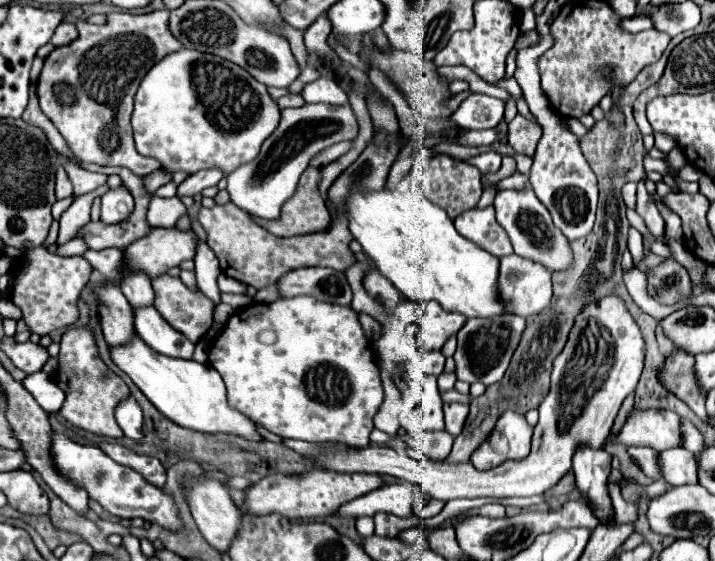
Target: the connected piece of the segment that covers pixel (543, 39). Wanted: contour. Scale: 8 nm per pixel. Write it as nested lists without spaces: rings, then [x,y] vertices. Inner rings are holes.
[[[548,2],[544,12],[536,16],[536,32],[538,32],[538,42],[532,46],[526,46],[518,50],[518,68],[516,68],[516,82],[520,84],[526,102],[530,106],[532,116],[544,130],[544,136],[538,144],[538,152],[534,156],[534,164],[530,170],[530,184],[532,190],[536,192],[538,200],[548,208],[548,212],[554,218],[554,224],[568,236],[568,240],[576,240],[586,236],[592,226],[594,226],[594,214],[596,214],[596,202],[598,202],[598,186],[596,186],[596,176],[586,164],[580,148],[578,148],[578,138],[566,130],[560,124],[560,114],[554,110],[554,106],[548,102],[548,98],[542,94],[540,88],[540,74],[538,74],[538,58],[552,48],[554,38],[550,34],[550,26],[556,20],[560,12],[558,2]]]

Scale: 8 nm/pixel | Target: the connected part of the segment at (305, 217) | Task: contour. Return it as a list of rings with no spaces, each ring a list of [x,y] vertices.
[[[308,166],[298,182],[292,198],[282,206],[282,216],[278,220],[258,220],[264,228],[280,238],[304,236],[314,232],[326,232],[330,228],[330,212],[318,194],[320,170]]]

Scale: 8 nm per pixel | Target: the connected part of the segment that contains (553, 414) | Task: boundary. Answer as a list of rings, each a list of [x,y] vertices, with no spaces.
[[[604,296],[582,306],[574,318],[564,350],[554,358],[552,384],[540,404],[540,420],[534,428],[532,452],[524,460],[506,462],[492,470],[476,470],[468,462],[414,460],[390,446],[366,446],[352,450],[330,450],[308,456],[312,464],[332,472],[374,472],[400,478],[420,486],[430,498],[448,502],[454,498],[508,498],[536,496],[554,488],[572,470],[572,452],[578,444],[600,448],[610,434],[624,398],[636,388],[644,368],[644,338],[620,296]]]

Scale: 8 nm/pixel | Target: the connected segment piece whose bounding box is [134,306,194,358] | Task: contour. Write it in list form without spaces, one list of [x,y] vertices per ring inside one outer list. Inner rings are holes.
[[[154,306],[134,308],[134,328],[142,340],[156,352],[172,358],[192,358],[194,344],[180,332],[174,332]]]

